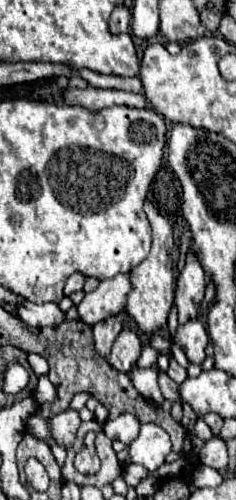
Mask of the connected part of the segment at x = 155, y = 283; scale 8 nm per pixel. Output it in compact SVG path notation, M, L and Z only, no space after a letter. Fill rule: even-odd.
M150 200L144 202L144 212L152 226L152 250L146 260L142 260L136 268L128 272L132 290L126 296L126 312L136 320L140 330L144 330L146 334L152 334L152 332L158 332L166 324L168 312L174 302L174 280L176 278L174 278L174 262L170 258L170 246L174 246L174 236L172 236L170 222L164 216L160 216L158 208Z

